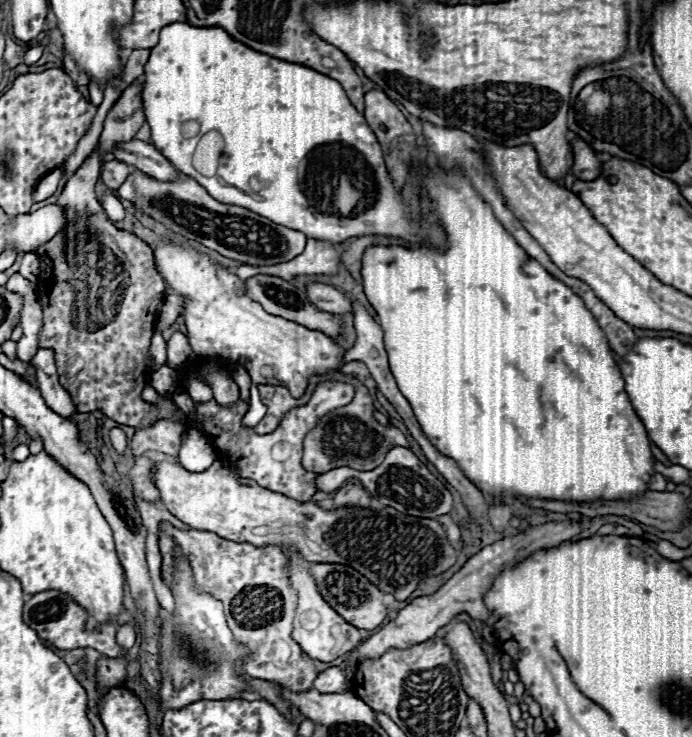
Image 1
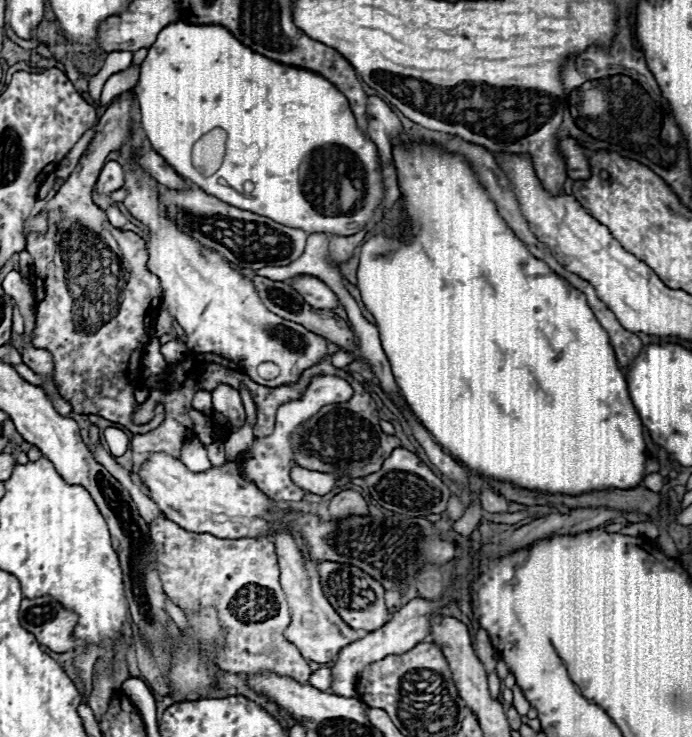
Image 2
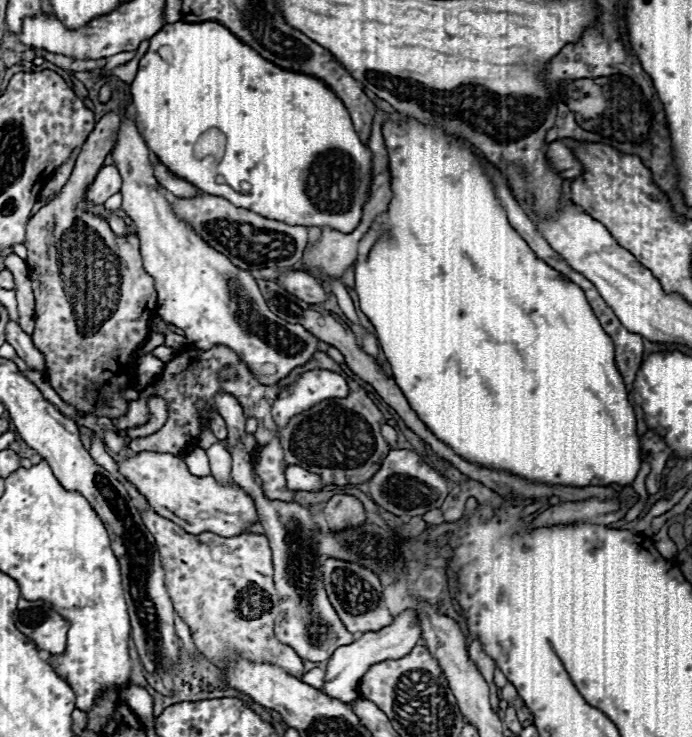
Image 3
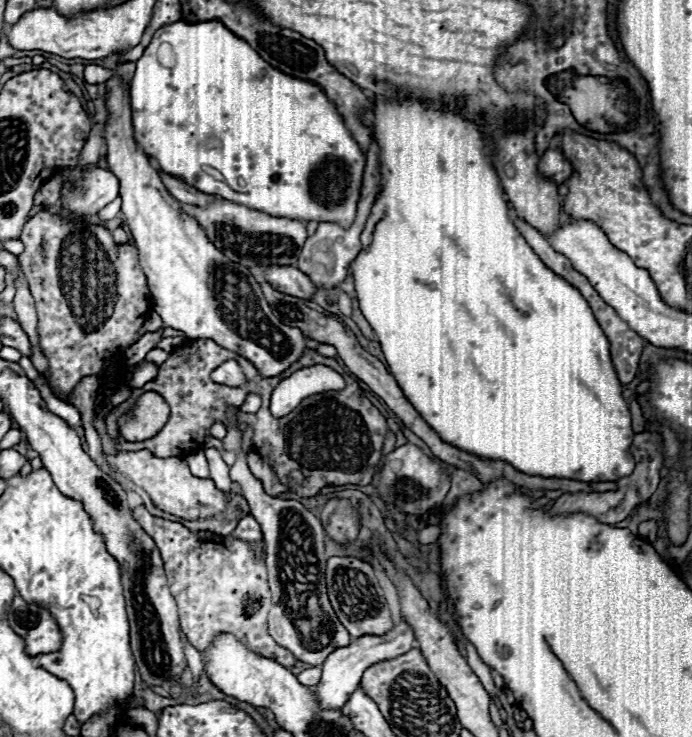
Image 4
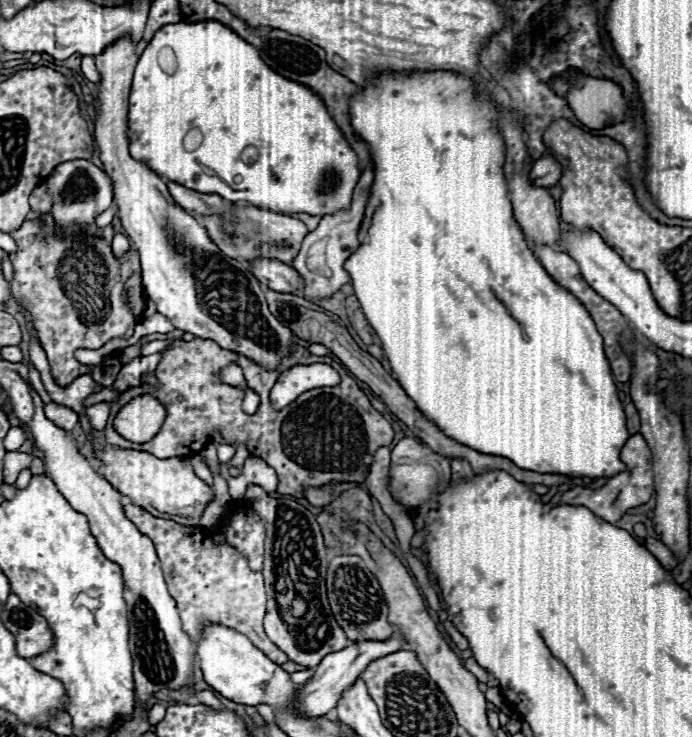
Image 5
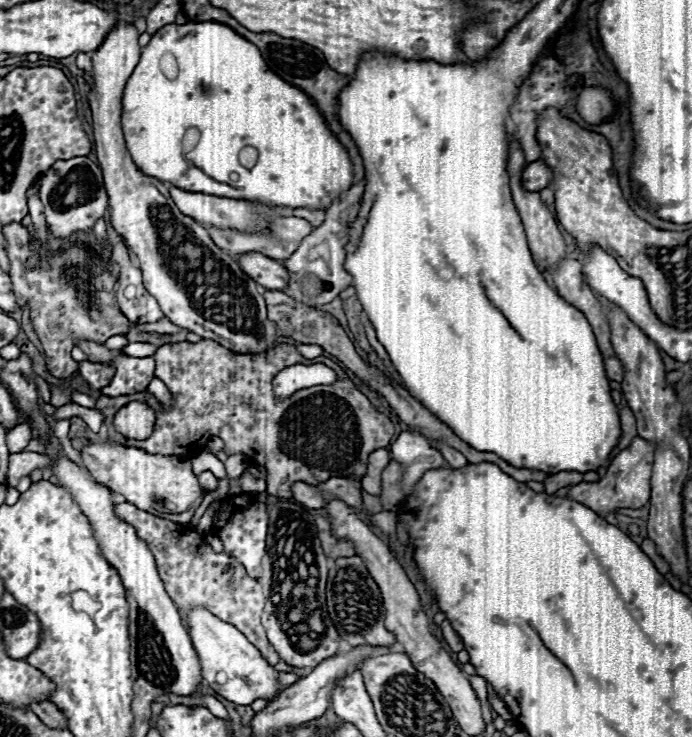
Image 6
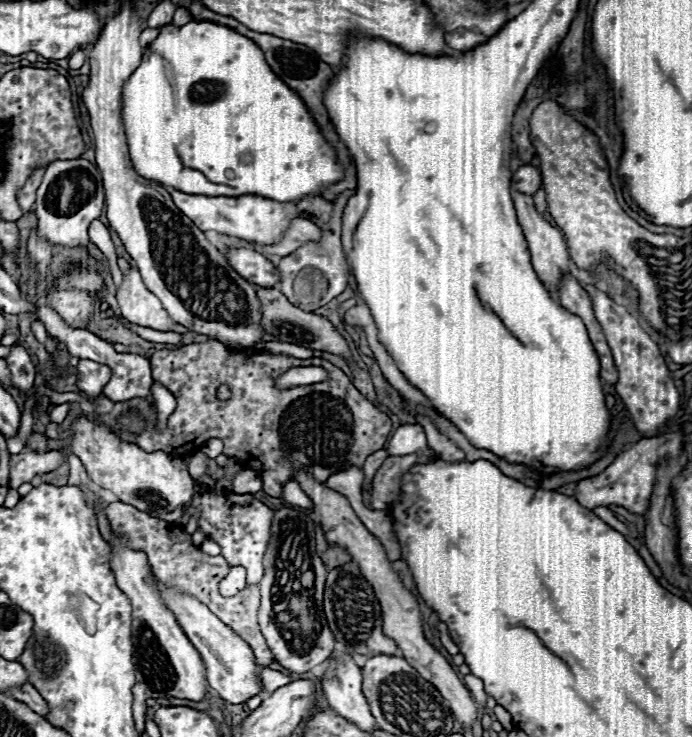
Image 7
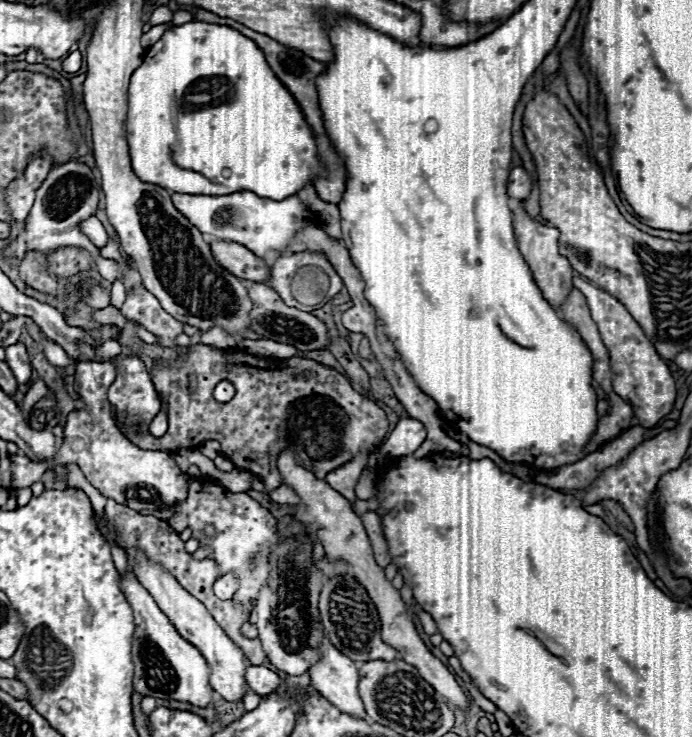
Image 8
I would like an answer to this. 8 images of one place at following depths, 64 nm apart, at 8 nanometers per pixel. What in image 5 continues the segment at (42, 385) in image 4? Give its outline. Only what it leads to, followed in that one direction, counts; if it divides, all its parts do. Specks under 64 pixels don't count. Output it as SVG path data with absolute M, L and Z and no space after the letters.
M48 402L44 406L44 412L46 412L48 418L52 418L56 424L60 424L60 428L64 428L66 432L70 432L78 424L78 414L68 406L62 406L62 404L56 404L56 402Z

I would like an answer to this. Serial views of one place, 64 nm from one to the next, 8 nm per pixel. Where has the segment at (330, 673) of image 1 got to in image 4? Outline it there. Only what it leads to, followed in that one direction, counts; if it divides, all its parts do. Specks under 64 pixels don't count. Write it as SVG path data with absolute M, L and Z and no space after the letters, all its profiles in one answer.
M314 666L314 668L308 668L308 670L300 672L300 674L298 674L298 680L300 680L300 684L308 684L308 686L316 686L316 684L320 682L320 674L322 674L322 670Z

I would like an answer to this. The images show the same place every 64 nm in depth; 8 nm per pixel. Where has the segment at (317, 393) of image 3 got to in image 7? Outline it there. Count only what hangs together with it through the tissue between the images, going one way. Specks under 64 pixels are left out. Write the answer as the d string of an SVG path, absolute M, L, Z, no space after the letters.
M296 366L286 370L276 378L276 388L288 390L294 386L308 386L308 384L320 384L328 380L328 372L320 366Z

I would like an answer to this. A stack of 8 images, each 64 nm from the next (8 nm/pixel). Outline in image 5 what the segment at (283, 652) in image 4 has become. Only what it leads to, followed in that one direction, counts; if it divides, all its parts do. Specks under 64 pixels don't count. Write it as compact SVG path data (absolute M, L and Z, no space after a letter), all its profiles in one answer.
M124 506L126 516L144 532L156 546L162 562L164 578L172 598L178 604L182 628L194 644L200 642L206 624L222 624L244 634L256 648L260 648L276 664L284 664L290 658L272 644L264 632L266 616L266 588L262 572L254 572L248 566L248 558L230 544L216 546L212 534L204 528L182 526L172 520L162 520L148 514L140 506Z

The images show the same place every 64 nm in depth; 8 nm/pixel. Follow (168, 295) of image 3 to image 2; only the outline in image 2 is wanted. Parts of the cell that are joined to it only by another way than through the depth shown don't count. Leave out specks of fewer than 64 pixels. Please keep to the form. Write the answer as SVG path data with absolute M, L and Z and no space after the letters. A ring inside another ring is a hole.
M132 132L130 140L120 150L120 164L126 172L124 188L128 188L124 206L132 216L148 226L148 270L160 276L162 304L186 330L188 348L202 354L222 354L234 362L242 360L244 372L258 384L272 388L296 384L304 370L320 364L326 356L332 356L332 352L328 352L328 342L304 326L268 312L264 304L260 304L260 298L248 278L230 268L218 252L212 252L202 244L196 244L190 236L184 236L184 232L166 218L166 208L156 200L158 182L138 164L130 162L130 148L138 148L142 144L144 142ZM264 362L274 362L280 368L280 374L272 380L258 376L258 366Z

